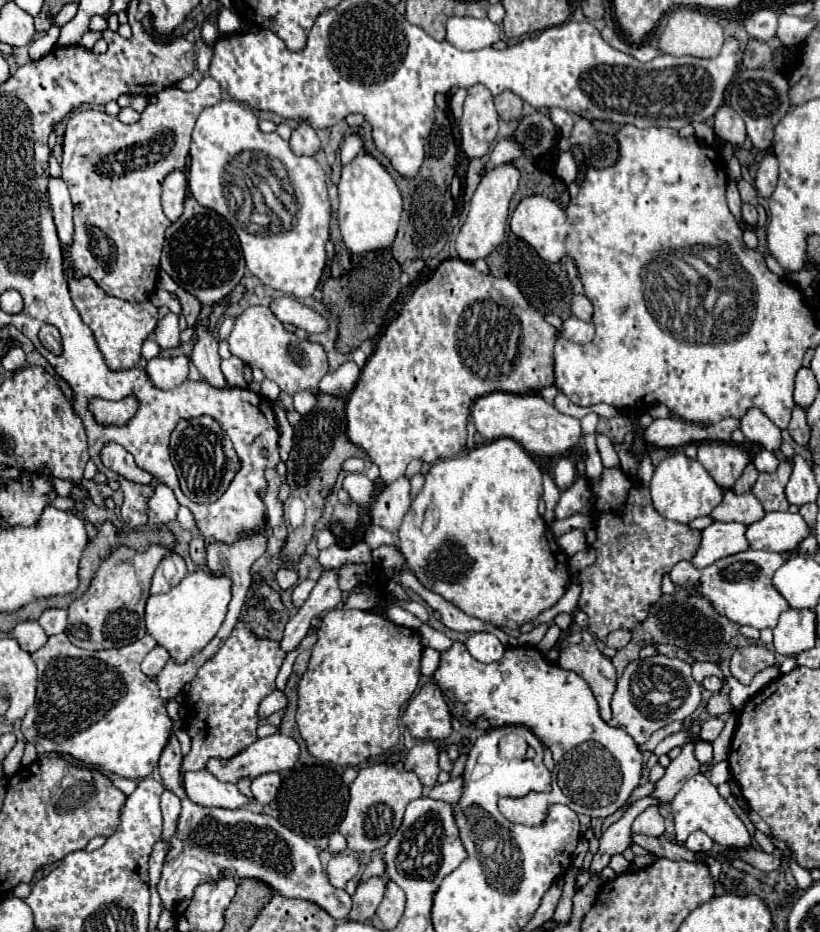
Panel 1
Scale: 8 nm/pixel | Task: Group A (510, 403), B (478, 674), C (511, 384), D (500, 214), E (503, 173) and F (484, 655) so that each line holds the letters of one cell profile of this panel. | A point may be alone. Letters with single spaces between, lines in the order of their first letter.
A
B
C
D E
F

